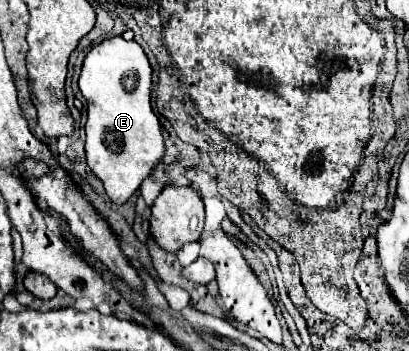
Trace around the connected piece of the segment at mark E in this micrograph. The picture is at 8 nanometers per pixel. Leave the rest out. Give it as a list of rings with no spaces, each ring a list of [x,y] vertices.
[[[115,36],[93,46],[83,60],[83,70],[79,76],[79,90],[87,102],[87,124],[85,124],[87,164],[91,172],[103,182],[107,196],[115,204],[123,204],[139,190],[143,178],[149,176],[151,168],[161,160],[165,152],[161,124],[151,106],[153,68],[141,44],[137,44],[135,40],[127,42],[123,36]]]

